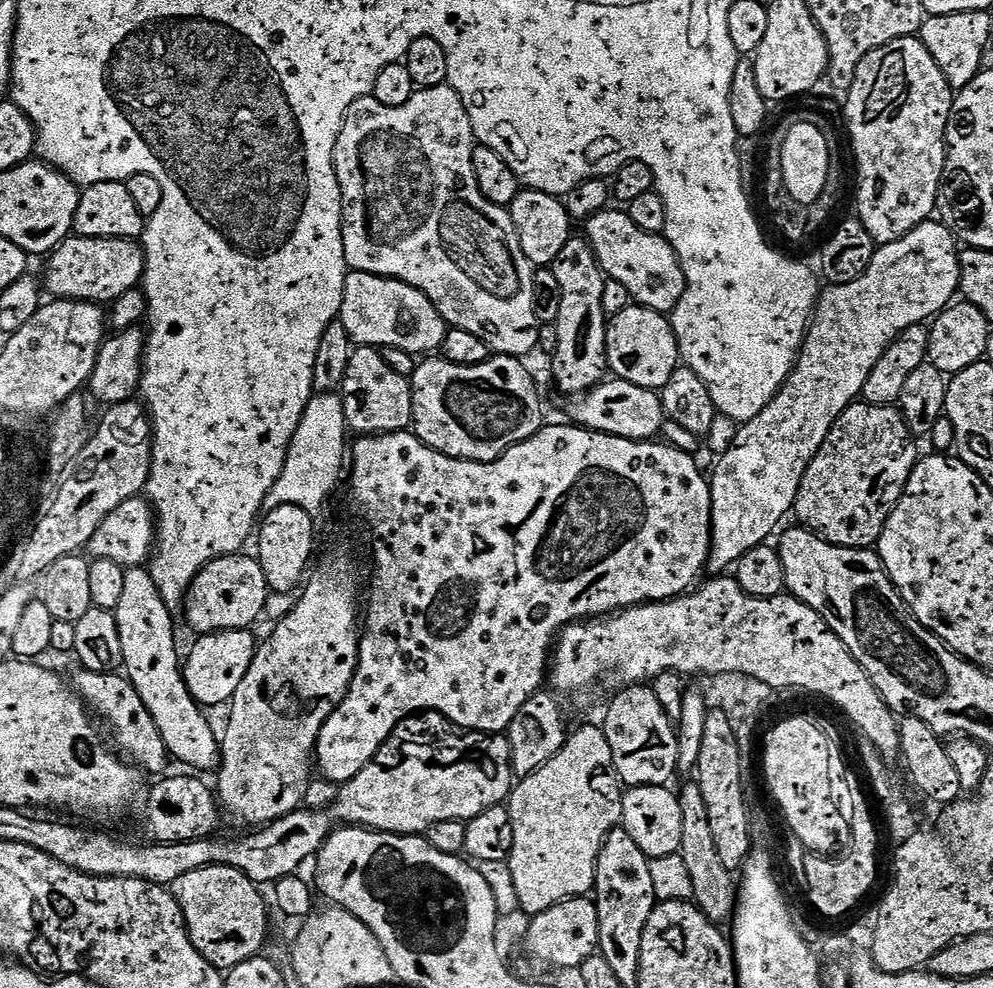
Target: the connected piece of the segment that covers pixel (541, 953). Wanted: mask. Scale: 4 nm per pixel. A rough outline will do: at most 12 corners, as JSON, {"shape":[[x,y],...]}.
{"shape":[[564,900],[527,921],[528,952],[579,969],[597,955],[598,910]]}

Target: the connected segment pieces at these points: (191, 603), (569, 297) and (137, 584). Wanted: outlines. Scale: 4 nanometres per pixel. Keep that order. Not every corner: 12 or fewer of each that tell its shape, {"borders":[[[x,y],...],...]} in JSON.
{"borders":[[[223,556],[192,580],[196,634],[248,630],[270,597],[259,559]],[[587,239],[550,265],[561,287],[550,376],[583,394],[605,379],[605,275]],[[147,567],[115,611],[122,672],[169,757],[215,769],[222,744],[184,681]]]}

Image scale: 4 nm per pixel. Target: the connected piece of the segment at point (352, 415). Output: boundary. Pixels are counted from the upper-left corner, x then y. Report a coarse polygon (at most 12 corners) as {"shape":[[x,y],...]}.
{"shape":[[357,347],[338,393],[360,436],[412,428],[411,379]]}

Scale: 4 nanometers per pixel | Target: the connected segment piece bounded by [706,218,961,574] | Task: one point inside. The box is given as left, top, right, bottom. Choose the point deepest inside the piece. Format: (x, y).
(911, 281)

